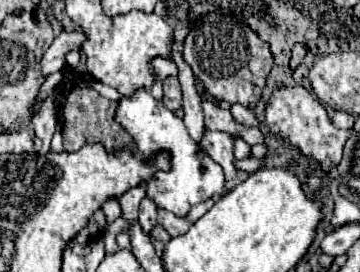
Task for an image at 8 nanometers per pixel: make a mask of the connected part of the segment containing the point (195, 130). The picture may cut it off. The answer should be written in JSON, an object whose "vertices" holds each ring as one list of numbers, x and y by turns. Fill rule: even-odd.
{"vertices":[[174,46,172,60,180,68,178,80,180,80,182,92,184,92,184,106,182,106,184,108,184,124,186,124,192,140,196,144,200,144,200,140,204,136,204,116,202,116,202,108,200,108,200,96,198,96,196,86,194,86,194,74,192,74,190,66,184,62,182,54,176,50,176,46]]}

